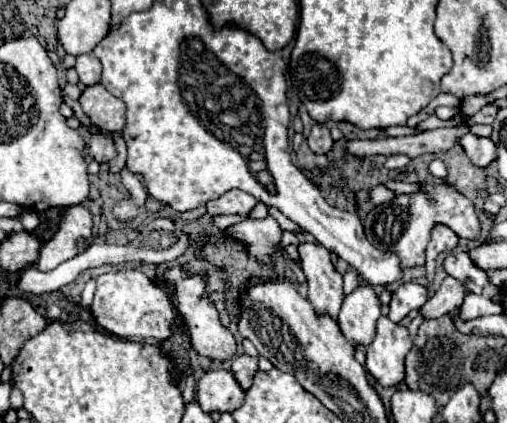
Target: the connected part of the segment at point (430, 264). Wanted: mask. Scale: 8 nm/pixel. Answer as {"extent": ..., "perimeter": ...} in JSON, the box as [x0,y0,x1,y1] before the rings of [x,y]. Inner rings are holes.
{"extent":[427,224,457,284],"perimeter":[[[435,224],[433,232],[431,232],[431,240],[427,246],[427,281],[431,284],[433,281],[433,270],[435,270],[435,258],[441,252],[449,252],[457,246],[457,236],[455,232],[451,232],[451,228],[447,228],[445,224]]]}

